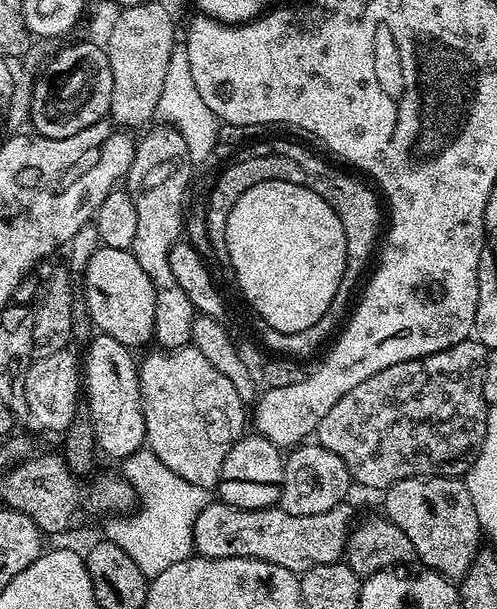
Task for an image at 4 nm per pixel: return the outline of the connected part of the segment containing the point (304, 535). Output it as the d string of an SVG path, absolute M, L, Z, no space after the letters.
M211 502L199 510L199 518L195 518L193 547L199 556L255 558L300 574L316 564L336 564L344 557L345 544L354 523L353 512L347 505L342 502L331 510L323 510L323 514L296 516L287 514L279 506L236 508Z

